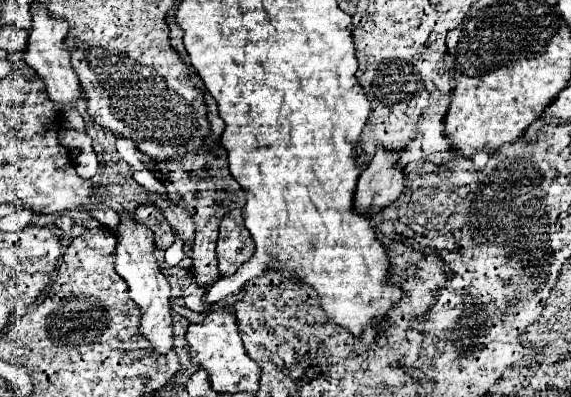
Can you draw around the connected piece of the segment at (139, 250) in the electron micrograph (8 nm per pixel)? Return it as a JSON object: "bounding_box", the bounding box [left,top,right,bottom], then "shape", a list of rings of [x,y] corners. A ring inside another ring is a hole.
{"bounding_box":[115,215,173,355],"shape":[[[121,215],[121,223],[115,229],[117,231],[117,257],[115,257],[115,271],[127,281],[129,295],[141,309],[141,323],[139,333],[149,341],[151,349],[165,355],[173,351],[173,319],[171,319],[171,285],[163,277],[161,267],[157,265],[157,259],[153,255],[153,233],[137,225],[129,215]]]}

